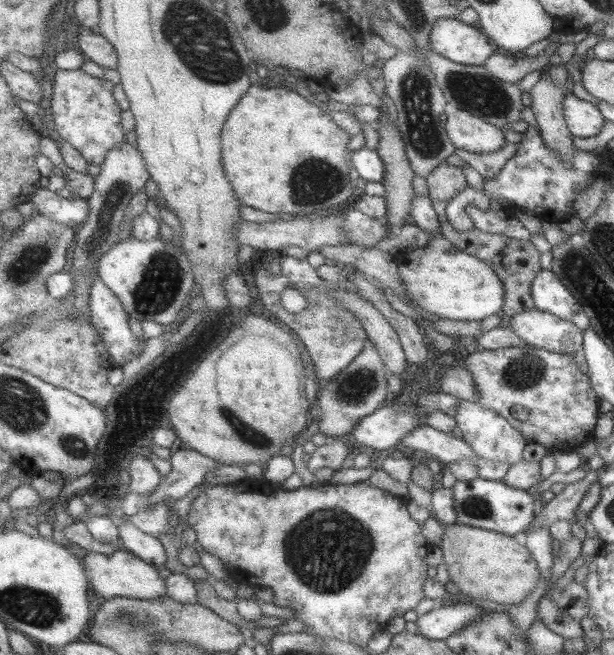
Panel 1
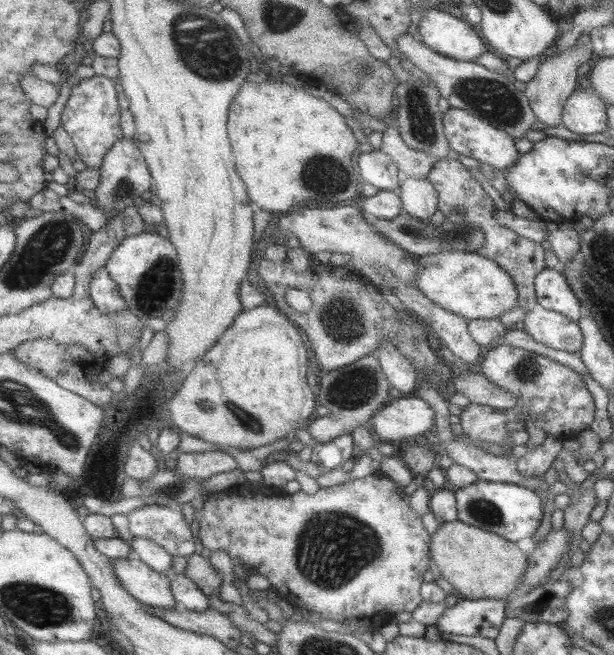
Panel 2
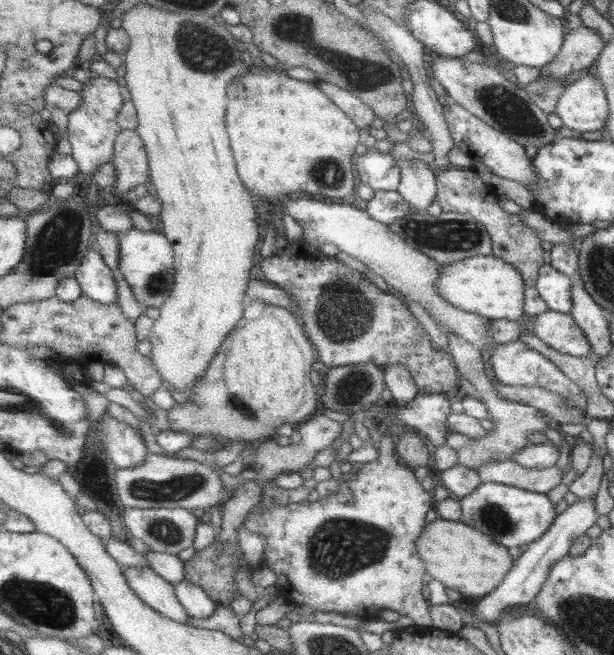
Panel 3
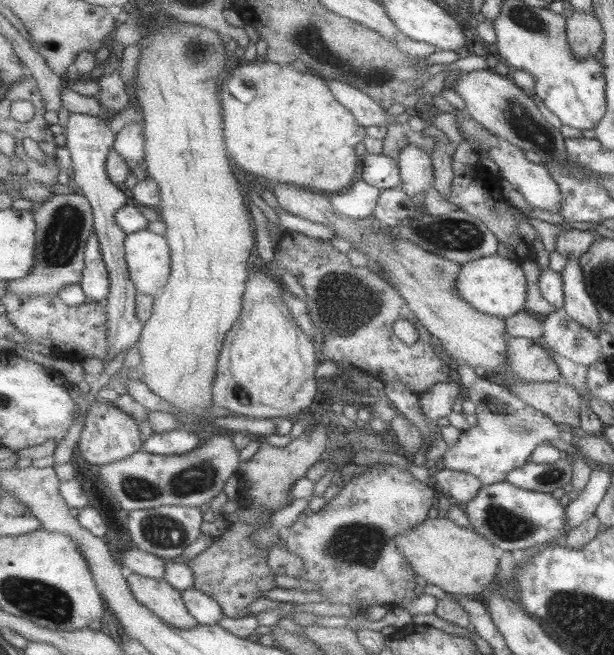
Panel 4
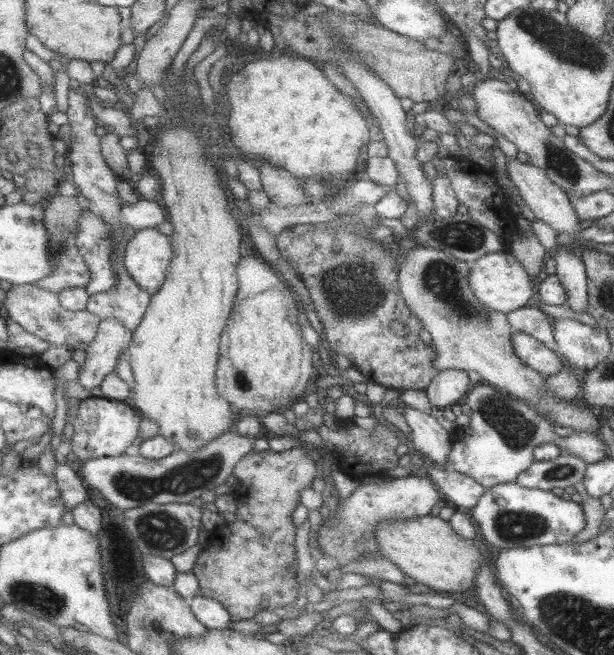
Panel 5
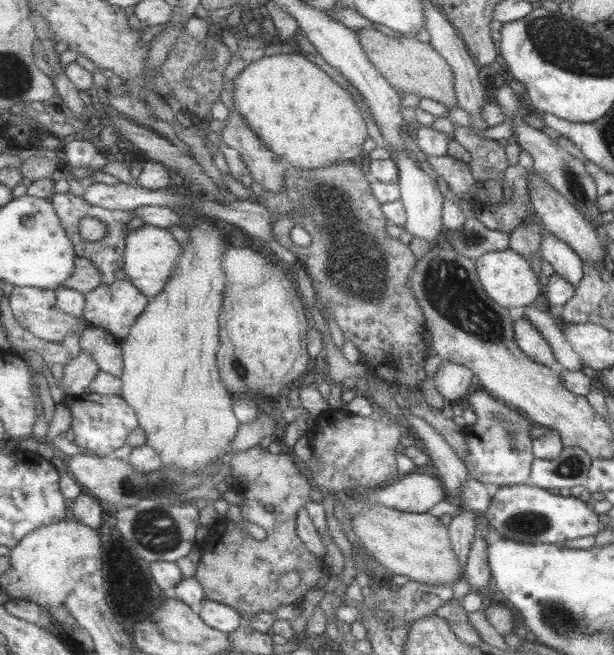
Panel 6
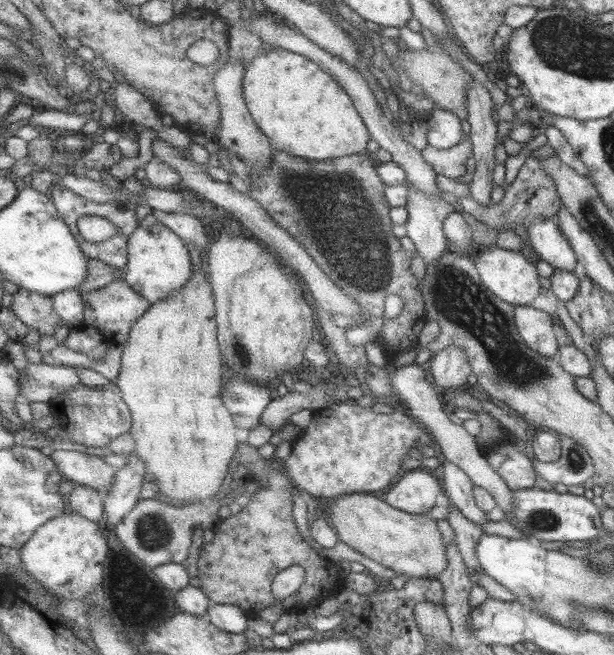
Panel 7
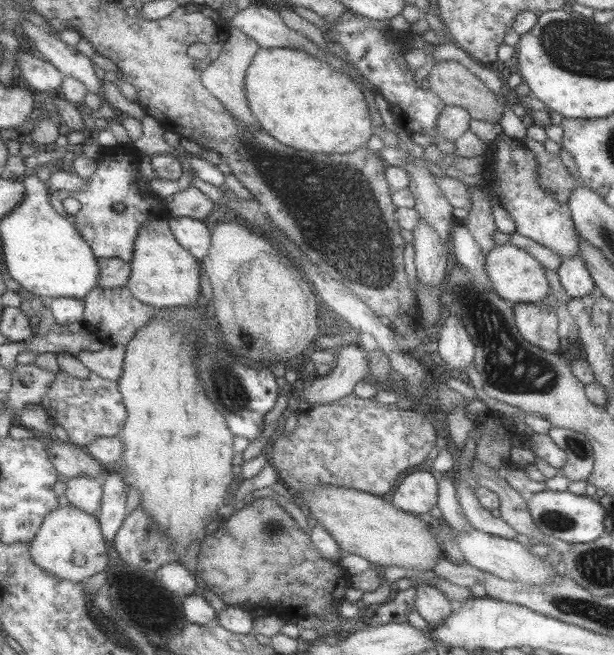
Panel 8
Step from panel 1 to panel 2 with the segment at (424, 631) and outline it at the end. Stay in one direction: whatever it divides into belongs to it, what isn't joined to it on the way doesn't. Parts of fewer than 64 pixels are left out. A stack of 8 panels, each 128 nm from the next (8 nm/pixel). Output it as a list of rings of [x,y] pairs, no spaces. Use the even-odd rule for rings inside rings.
[[[563,526],[559,531],[552,530],[544,538],[544,543],[536,546],[535,552],[529,555],[529,568],[526,569],[521,585],[512,594],[506,598],[479,598],[478,600],[460,597],[459,602],[440,617],[436,624],[437,628],[442,632],[442,635],[447,632],[448,634],[480,635],[495,639],[499,635],[505,617],[508,616],[509,600],[512,597],[525,595],[534,588],[549,582],[553,577],[551,570],[561,561],[563,554],[568,551],[568,546],[570,546],[570,533],[568,533],[566,526]]]

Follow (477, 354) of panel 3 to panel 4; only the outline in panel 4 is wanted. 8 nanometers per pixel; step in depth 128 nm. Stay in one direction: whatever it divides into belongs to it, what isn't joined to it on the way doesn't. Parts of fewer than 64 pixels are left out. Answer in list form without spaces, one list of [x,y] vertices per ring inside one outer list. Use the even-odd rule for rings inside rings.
[[[462,365],[455,369],[464,388],[469,391],[469,399],[477,405],[478,425],[461,435],[461,438],[446,454],[445,468],[470,472],[478,476],[482,485],[504,481],[506,474],[514,468],[528,464],[532,452],[540,444],[558,440],[560,430],[547,415],[526,405],[506,385],[490,376],[479,376],[476,367]]]

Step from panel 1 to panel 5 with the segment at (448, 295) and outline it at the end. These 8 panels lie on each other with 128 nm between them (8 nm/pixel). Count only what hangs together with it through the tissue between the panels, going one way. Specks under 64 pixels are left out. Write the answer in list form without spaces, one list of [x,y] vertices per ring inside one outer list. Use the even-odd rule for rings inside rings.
[[[507,249],[481,256],[474,263],[470,282],[472,282],[477,297],[486,307],[507,313],[533,303],[536,293],[534,293],[532,279],[523,263],[518,262],[517,258]]]

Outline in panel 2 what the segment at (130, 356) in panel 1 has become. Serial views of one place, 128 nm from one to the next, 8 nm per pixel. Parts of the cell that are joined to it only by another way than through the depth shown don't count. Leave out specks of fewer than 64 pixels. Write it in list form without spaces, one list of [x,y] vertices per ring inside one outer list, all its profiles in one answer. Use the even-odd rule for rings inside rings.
[[[107,266],[95,274],[91,293],[99,310],[108,316],[121,316],[124,310],[129,309],[129,303],[122,292],[120,283],[114,280]]]

